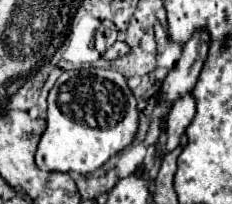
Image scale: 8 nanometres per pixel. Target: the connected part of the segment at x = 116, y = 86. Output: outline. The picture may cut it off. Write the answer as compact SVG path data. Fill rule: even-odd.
M104 68L64 72L48 94L46 130L36 150L36 164L48 172L94 172L134 140L136 128L134 94L120 72Z

